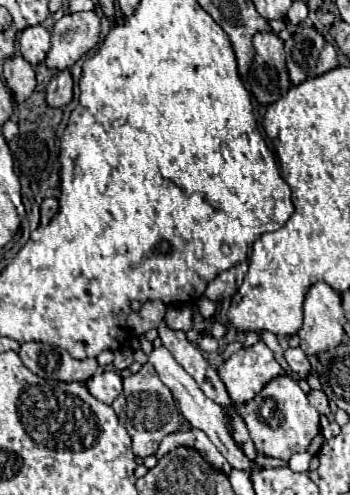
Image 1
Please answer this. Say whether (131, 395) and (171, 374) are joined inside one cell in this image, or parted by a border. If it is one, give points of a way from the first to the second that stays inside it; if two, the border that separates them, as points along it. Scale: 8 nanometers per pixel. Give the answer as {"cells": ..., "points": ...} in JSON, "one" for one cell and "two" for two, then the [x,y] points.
{"cells":"two","points":[[148,363],[154,367],[156,374],[170,389],[177,405],[179,405],[179,411],[183,418]]}

